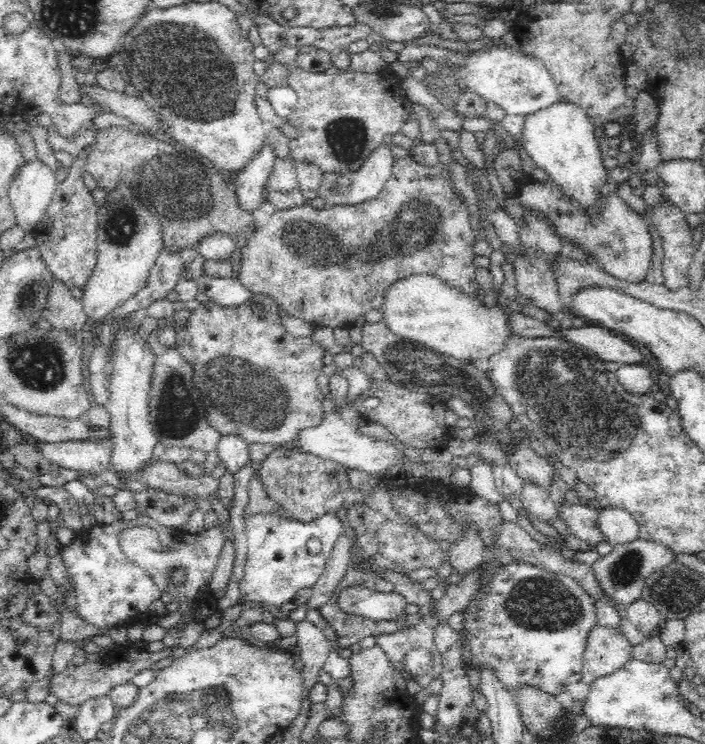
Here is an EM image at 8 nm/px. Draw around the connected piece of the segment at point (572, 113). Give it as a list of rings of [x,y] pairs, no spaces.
[[[558,102],[525,117],[522,142],[531,159],[543,168],[567,197],[579,206],[580,212],[596,214],[594,206],[602,202],[602,186],[608,182],[608,168],[602,164],[602,150],[594,135],[594,123],[578,105]]]

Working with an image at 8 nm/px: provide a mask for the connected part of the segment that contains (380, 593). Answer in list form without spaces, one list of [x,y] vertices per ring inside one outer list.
[[[346,587],[339,594],[338,607],[345,613],[374,620],[396,620],[404,613],[407,600],[396,590],[370,590],[366,587]]]

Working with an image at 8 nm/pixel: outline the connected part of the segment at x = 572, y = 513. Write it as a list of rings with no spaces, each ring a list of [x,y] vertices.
[[[564,500],[557,509],[558,516],[565,520],[571,534],[578,536],[580,540],[586,540],[589,544],[597,545],[605,541],[605,536],[598,527],[599,508],[580,503],[570,505]]]

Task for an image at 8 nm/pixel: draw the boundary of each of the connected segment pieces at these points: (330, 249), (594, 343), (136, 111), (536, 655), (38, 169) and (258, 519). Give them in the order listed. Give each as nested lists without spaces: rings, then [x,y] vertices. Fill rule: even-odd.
[[[408,157],[408,158],[400,158],[400,159],[398,159],[398,160],[395,160],[395,162],[394,162],[394,168],[392,168],[392,175],[391,175],[391,178],[390,178],[390,179],[388,179],[388,180],[387,180],[387,183],[386,183],[386,184],[385,184],[385,187],[384,187],[384,188],[383,188],[383,189],[382,189],[382,192],[380,192],[380,194],[378,194],[378,196],[376,196],[376,198],[373,198],[373,200],[372,200],[372,201],[366,201],[366,202],[363,202],[363,203],[360,203],[360,204],[357,204],[357,205],[348,205],[348,206],[334,206],[334,205],[332,205],[332,206],[325,206],[325,207],[323,207],[323,208],[320,208],[320,209],[318,209],[318,208],[314,208],[314,207],[312,207],[312,206],[311,206],[311,205],[308,205],[308,204],[304,204],[304,205],[302,205],[302,206],[294,206],[294,208],[288,208],[288,210],[276,210],[276,211],[274,211],[274,213],[272,213],[272,214],[271,214],[271,216],[270,216],[270,218],[269,218],[269,220],[268,220],[268,222],[267,222],[267,223],[266,223],[266,225],[265,225],[265,226],[262,226],[262,227],[258,227],[258,228],[257,228],[257,229],[256,229],[256,230],[255,230],[255,231],[254,231],[254,232],[253,232],[253,233],[252,233],[252,234],[251,234],[251,235],[250,235],[250,236],[249,236],[249,237],[248,237],[248,238],[247,238],[247,243],[246,243],[246,246],[244,246],[244,247],[243,247],[243,248],[242,248],[242,252],[241,252],[241,263],[240,263],[240,264],[239,264],[239,265],[238,265],[238,268],[239,268],[239,269],[238,269],[238,272],[239,272],[239,274],[238,274],[238,276],[237,276],[237,279],[238,279],[238,280],[240,280],[240,283],[241,283],[241,284],[242,284],[242,285],[244,285],[244,286],[245,286],[245,288],[248,288],[248,289],[249,289],[249,290],[250,290],[250,291],[251,291],[251,292],[252,292],[252,293],[253,293],[253,294],[256,294],[256,295],[258,295],[258,294],[262,294],[262,295],[267,295],[267,296],[270,296],[270,297],[271,297],[271,298],[272,298],[272,299],[273,299],[273,300],[274,300],[274,301],[275,301],[275,302],[276,302],[276,303],[277,303],[277,304],[278,304],[278,307],[282,307],[282,309],[283,309],[283,310],[284,310],[284,312],[286,312],[286,314],[287,314],[287,315],[289,315],[289,316],[292,316],[292,317],[296,317],[296,319],[298,319],[298,318],[299,318],[299,319],[302,319],[302,320],[303,320],[303,321],[306,321],[306,323],[310,323],[310,325],[312,325],[312,326],[313,326],[313,327],[319,327],[319,328],[332,328],[332,329],[333,329],[333,330],[334,330],[334,329],[336,329],[336,328],[345,328],[345,327],[346,327],[346,328],[350,328],[350,327],[351,327],[351,326],[352,326],[352,324],[354,324],[354,323],[355,323],[355,322],[356,322],[356,320],[357,320],[357,319],[358,319],[358,318],[359,318],[359,317],[360,317],[360,316],[364,316],[364,315],[366,315],[366,313],[368,313],[368,312],[370,312],[370,311],[371,311],[371,310],[377,310],[377,309],[380,309],[380,310],[381,310],[381,309],[382,309],[382,308],[383,308],[383,306],[384,306],[384,305],[385,305],[385,295],[386,295],[386,294],[387,294],[387,293],[389,293],[389,287],[390,287],[390,286],[391,286],[391,285],[394,285],[394,282],[397,282],[397,281],[400,281],[400,280],[402,280],[402,278],[406,278],[406,277],[409,277],[409,276],[412,276],[412,275],[414,275],[414,274],[423,274],[423,275],[434,275],[434,276],[435,276],[435,277],[436,277],[436,278],[441,278],[441,279],[442,279],[442,281],[443,281],[443,282],[444,282],[444,283],[445,283],[445,284],[446,284],[446,285],[447,285],[447,286],[450,286],[450,287],[454,287],[454,288],[457,288],[457,290],[460,290],[460,291],[464,291],[464,292],[468,292],[468,293],[469,293],[469,294],[470,294],[470,295],[476,295],[476,294],[478,294],[478,293],[480,293],[480,292],[479,292],[479,288],[478,288],[478,285],[477,285],[477,283],[476,283],[476,279],[475,279],[475,278],[476,278],[476,271],[475,271],[475,266],[474,266],[474,264],[473,264],[473,263],[472,263],[472,261],[473,261],[473,258],[474,258],[474,257],[475,257],[475,255],[476,255],[476,254],[475,254],[475,252],[474,252],[474,251],[473,251],[473,244],[474,244],[474,243],[475,243],[475,238],[474,238],[474,237],[475,237],[475,234],[474,234],[474,231],[473,231],[473,230],[472,230],[472,225],[470,225],[470,210],[468,210],[468,204],[466,204],[466,202],[464,202],[464,198],[462,198],[462,196],[460,196],[460,194],[458,194],[458,192],[456,192],[456,190],[454,190],[454,184],[452,184],[452,176],[448,176],[448,174],[450,174],[450,172],[448,172],[448,168],[446,168],[446,194],[442,194],[442,190],[444,190],[444,176],[442,176],[442,166],[440,166],[440,164],[435,164],[435,165],[432,165],[432,168],[428,168],[428,166],[426,166],[426,165],[422,165],[422,164],[417,164],[417,163],[416,163],[416,162],[414,162],[414,161],[413,161],[413,160],[412,160],[412,159],[411,159],[411,158],[410,158],[410,157]],[[428,180],[436,180],[436,192],[438,192],[438,190],[440,190],[440,194],[428,194],[428,192],[432,192],[432,186],[430,186],[430,184],[428,184]]]
[[[586,324],[583,328],[572,327],[560,330],[560,335],[599,360],[616,362],[617,365],[642,365],[646,362],[640,350],[628,344],[624,336],[614,335],[612,331],[598,326]]]
[[[80,85],[80,95],[86,94],[98,105],[107,106],[114,114],[124,116],[130,122],[138,124],[146,131],[154,135],[155,113],[139,97],[130,97],[120,92],[112,92],[100,85]]]
[[[518,560],[512,561],[508,565],[503,565],[501,570],[492,578],[491,584],[488,588],[479,588],[475,594],[470,598],[470,603],[466,606],[465,610],[461,611],[464,618],[465,635],[456,634],[456,645],[462,647],[462,658],[460,658],[460,665],[464,667],[464,670],[472,665],[475,665],[476,670],[479,672],[484,668],[496,669],[496,675],[498,680],[504,683],[506,691],[512,693],[515,692],[515,688],[520,684],[528,684],[530,687],[538,687],[538,689],[546,691],[550,694],[560,694],[564,692],[570,684],[578,682],[582,678],[583,674],[583,662],[586,648],[586,640],[588,640],[588,633],[598,626],[597,606],[594,605],[591,596],[572,578],[560,574],[552,573],[544,570],[544,568],[538,568],[525,562]]]
[[[40,159],[26,161],[9,186],[9,199],[15,220],[27,233],[34,228],[48,212],[57,184],[56,174]]]
[[[278,510],[257,511],[246,516],[245,521],[248,558],[245,559],[244,578],[240,582],[240,598],[264,608],[280,608],[290,602],[300,588],[313,588],[325,572],[336,539],[344,533],[342,521],[335,513],[303,523],[286,518]],[[310,540],[320,542],[321,550],[317,554],[308,551]]]

